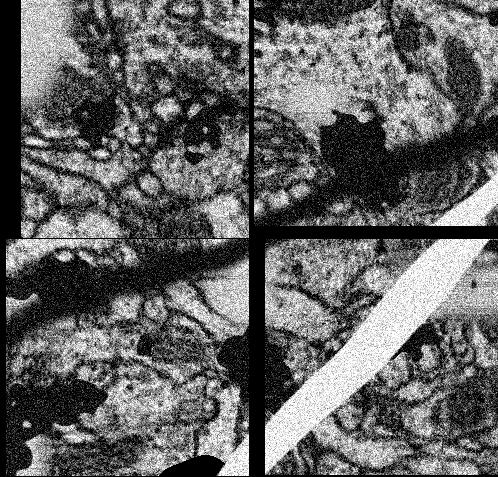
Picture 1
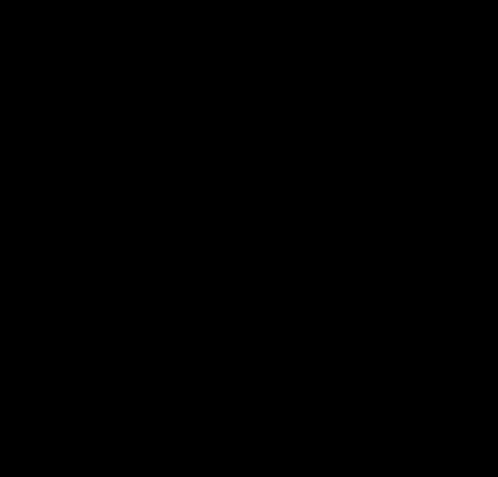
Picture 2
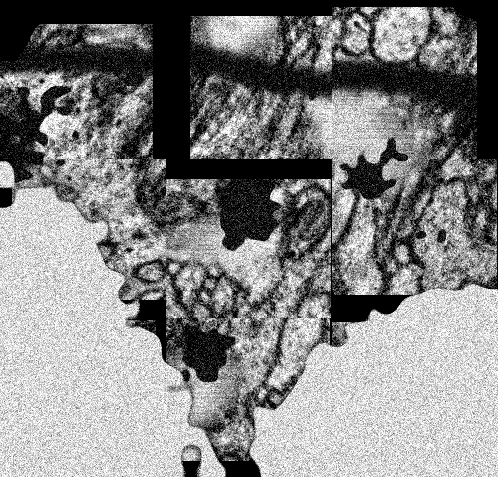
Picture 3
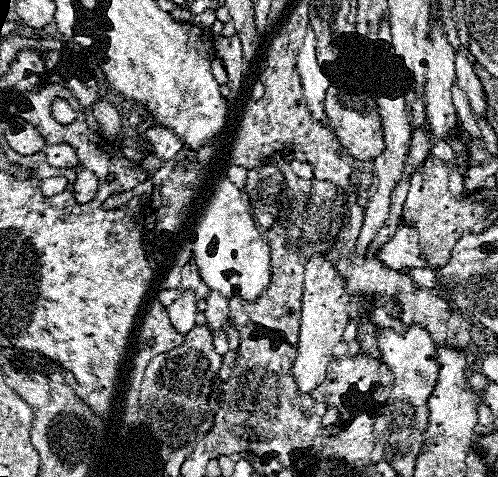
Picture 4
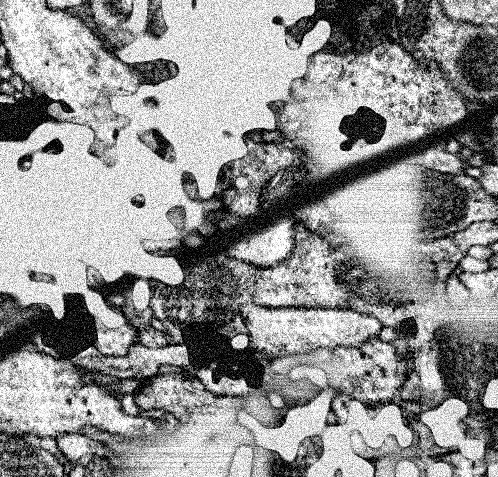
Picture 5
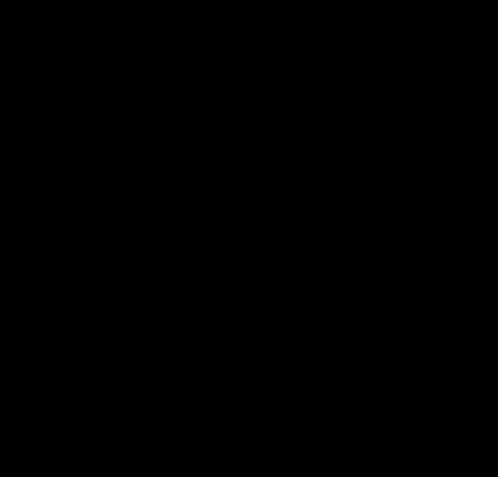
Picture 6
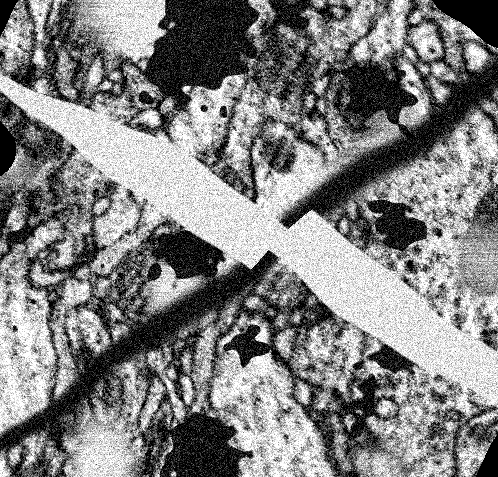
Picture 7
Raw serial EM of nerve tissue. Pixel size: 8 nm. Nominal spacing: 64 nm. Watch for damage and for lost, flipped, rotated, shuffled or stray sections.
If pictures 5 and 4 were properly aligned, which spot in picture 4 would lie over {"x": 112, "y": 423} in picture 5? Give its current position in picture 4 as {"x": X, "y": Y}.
{"x": 457, "y": 135}

